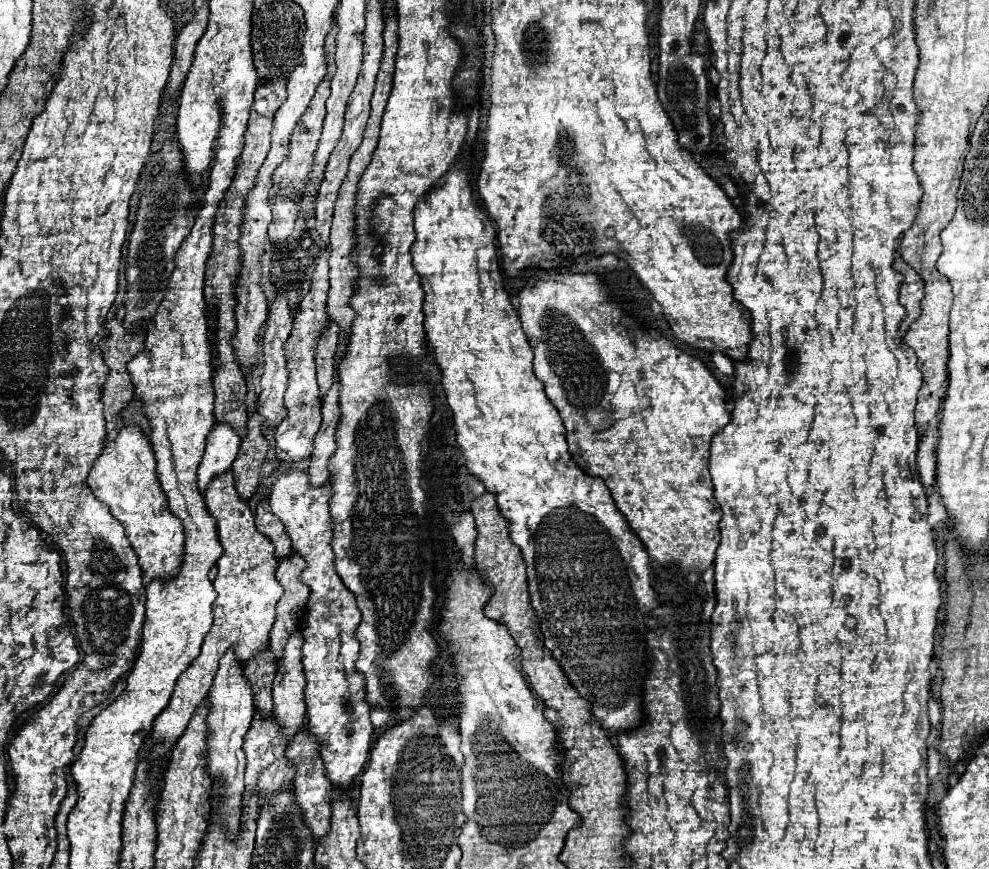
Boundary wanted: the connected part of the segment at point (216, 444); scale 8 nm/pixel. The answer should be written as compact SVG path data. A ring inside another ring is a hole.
M215 422L211 432L207 434L205 456L203 456L203 462L197 472L201 492L205 492L209 480L213 480L213 476L223 474L231 468L231 464L237 456L239 444L241 444L241 440L237 440L237 434L233 432L233 428L229 428L229 424Z

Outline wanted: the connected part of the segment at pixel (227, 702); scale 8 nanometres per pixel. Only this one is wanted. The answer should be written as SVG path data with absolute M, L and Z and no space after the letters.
M233 648L225 652L219 662L217 676L209 690L211 698L211 712L209 712L209 736L207 736L207 768L211 778L221 776L225 796L221 800L221 810L225 812L225 826L227 834L233 836L239 830L239 816L241 816L241 794L243 794L243 770L245 770L245 752L243 752L243 738L251 726L253 718L253 692L249 692L249 682L243 674L243 664L233 656Z

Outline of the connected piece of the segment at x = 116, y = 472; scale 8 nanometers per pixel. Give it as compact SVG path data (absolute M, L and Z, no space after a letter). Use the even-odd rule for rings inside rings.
M127 424L117 430L113 440L103 440L103 450L91 472L87 484L95 492L97 500L105 502L111 514L125 526L125 534L139 556L139 566L153 578L173 578L179 572L183 558L183 524L169 510L169 502L161 490L155 472L157 460L151 442L137 424Z

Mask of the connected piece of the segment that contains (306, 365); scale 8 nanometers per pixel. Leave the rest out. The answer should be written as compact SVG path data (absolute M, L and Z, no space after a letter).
M329 250L321 254L315 260L315 272L311 280L309 294L301 300L297 314L293 316L293 330L285 342L285 358L289 368L289 386L285 392L285 420L275 428L275 450L281 462L299 464L305 458L311 456L313 450L313 438L321 426L321 394L319 384L315 376L315 346L321 338L321 332L325 330L325 322L329 322L329 316L325 312L327 304L327 278L329 278Z

